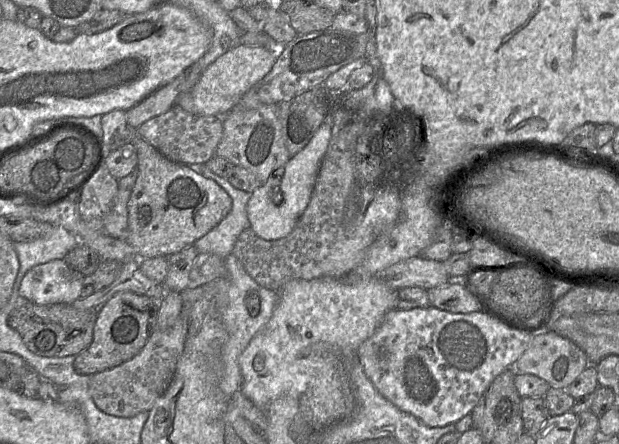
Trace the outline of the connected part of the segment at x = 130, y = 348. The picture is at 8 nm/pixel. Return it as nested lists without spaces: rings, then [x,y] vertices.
[[[123,291],[114,295],[99,308],[92,342],[85,350],[75,356],[73,363],[75,371],[82,375],[92,375],[116,367],[137,355],[155,330],[158,306],[159,303],[154,302],[150,297],[131,291]]]

